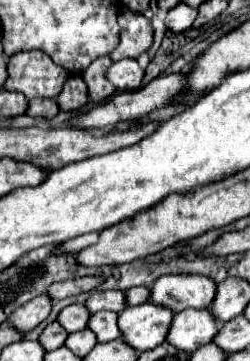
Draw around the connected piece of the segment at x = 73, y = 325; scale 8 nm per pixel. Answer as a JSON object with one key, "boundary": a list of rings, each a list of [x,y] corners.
{"boundary":[[[71,304],[71,306],[67,306],[67,308],[61,310],[57,322],[59,322],[67,332],[79,332],[79,330],[87,328],[89,316],[91,316],[91,312],[89,312],[83,304]]]}

